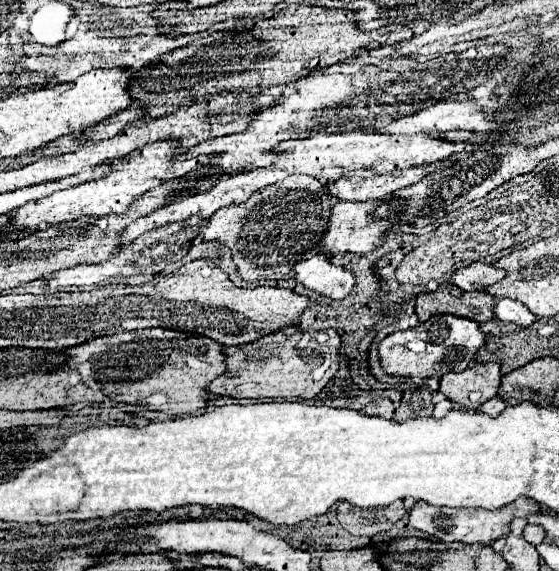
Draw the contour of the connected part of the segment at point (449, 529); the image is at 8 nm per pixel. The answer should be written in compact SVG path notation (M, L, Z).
M519 498L499 510L483 510L483 508L439 508L427 502L417 502L411 508L409 524L429 536L439 538L441 542L463 542L463 544L493 544L497 538L507 536L509 524L513 518L527 518L531 514L539 514L541 506L531 498Z

